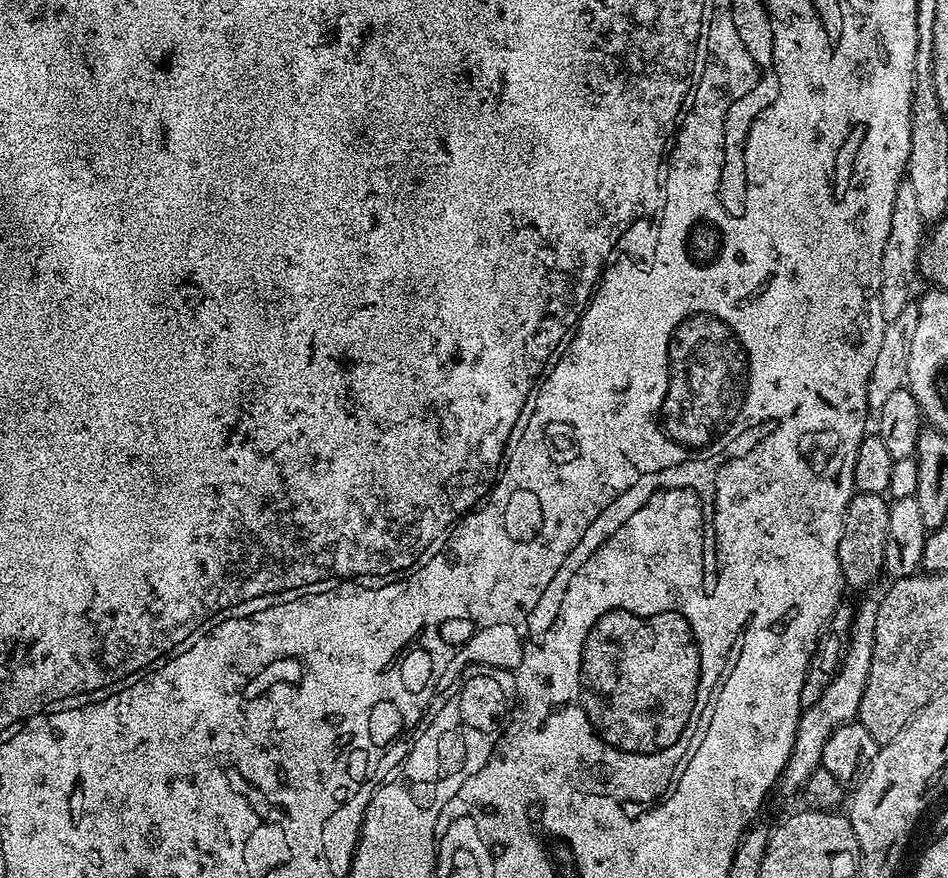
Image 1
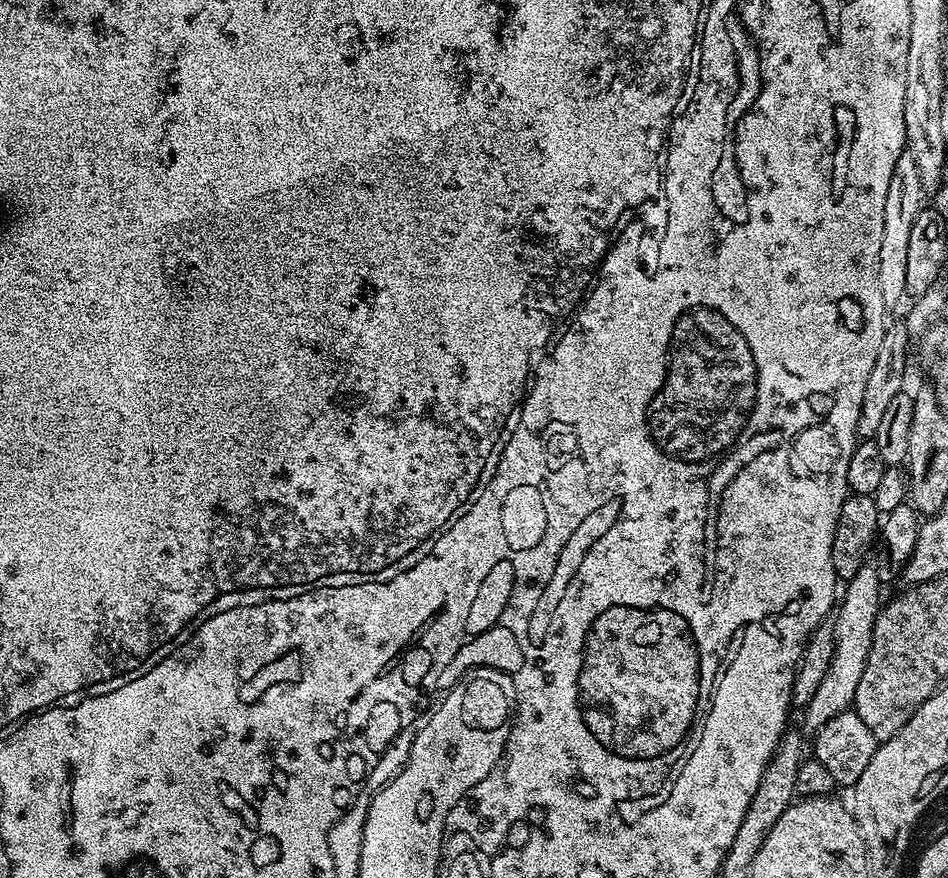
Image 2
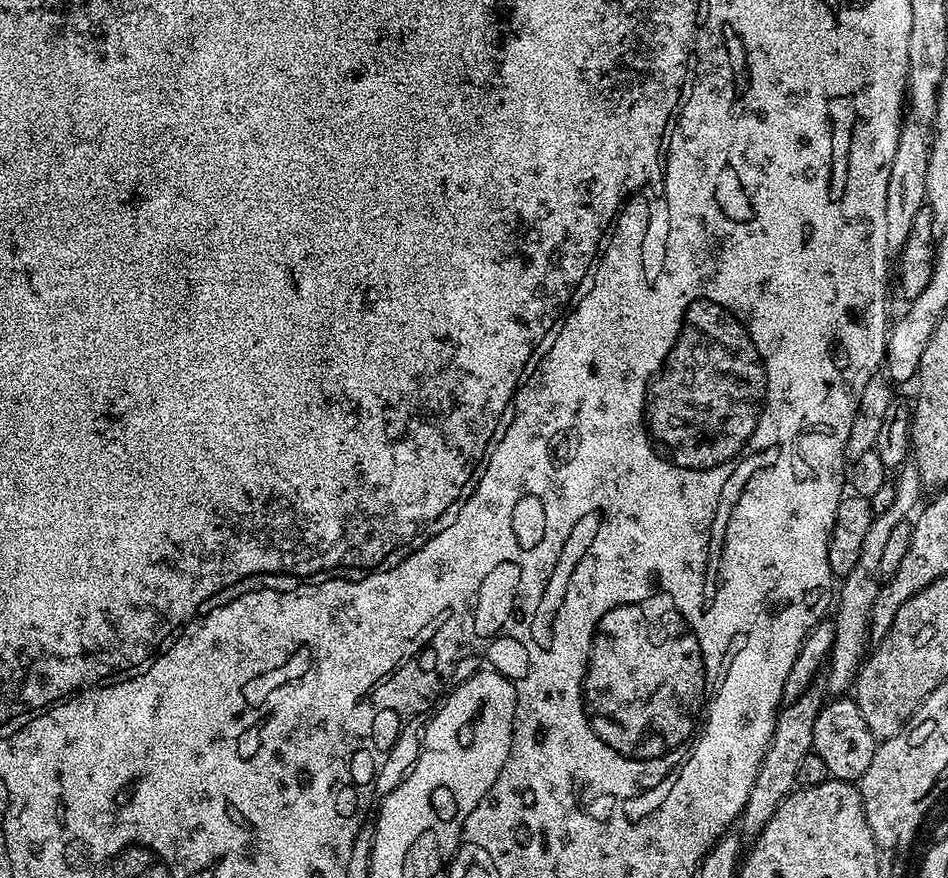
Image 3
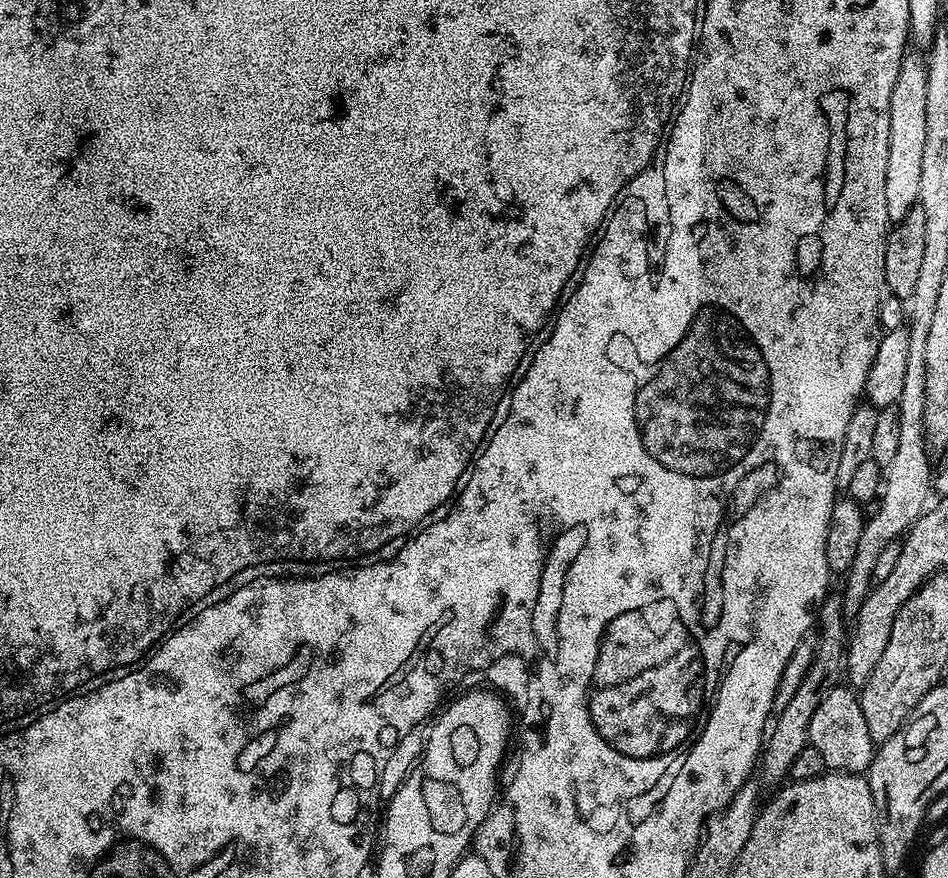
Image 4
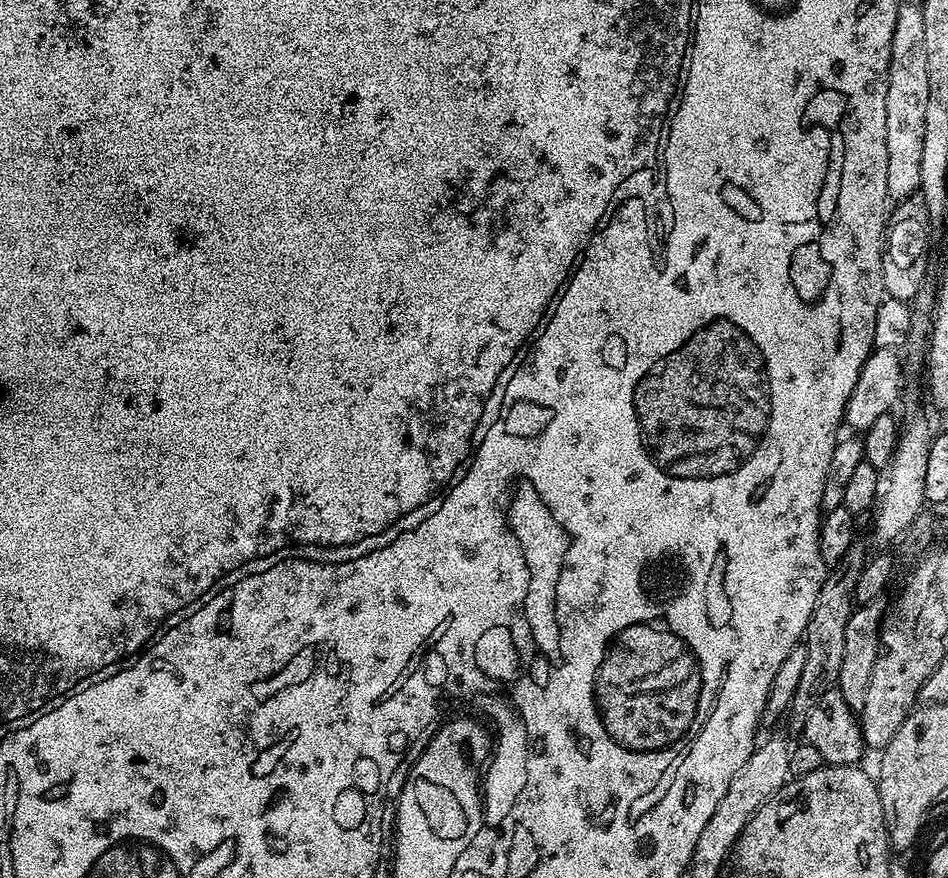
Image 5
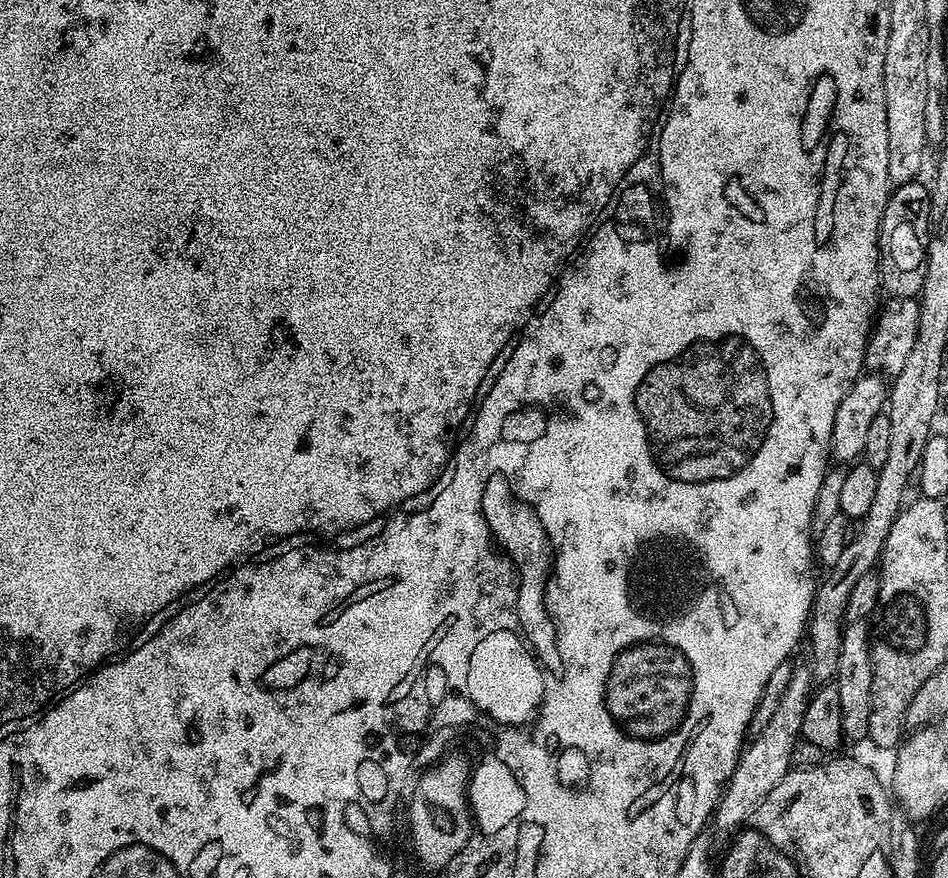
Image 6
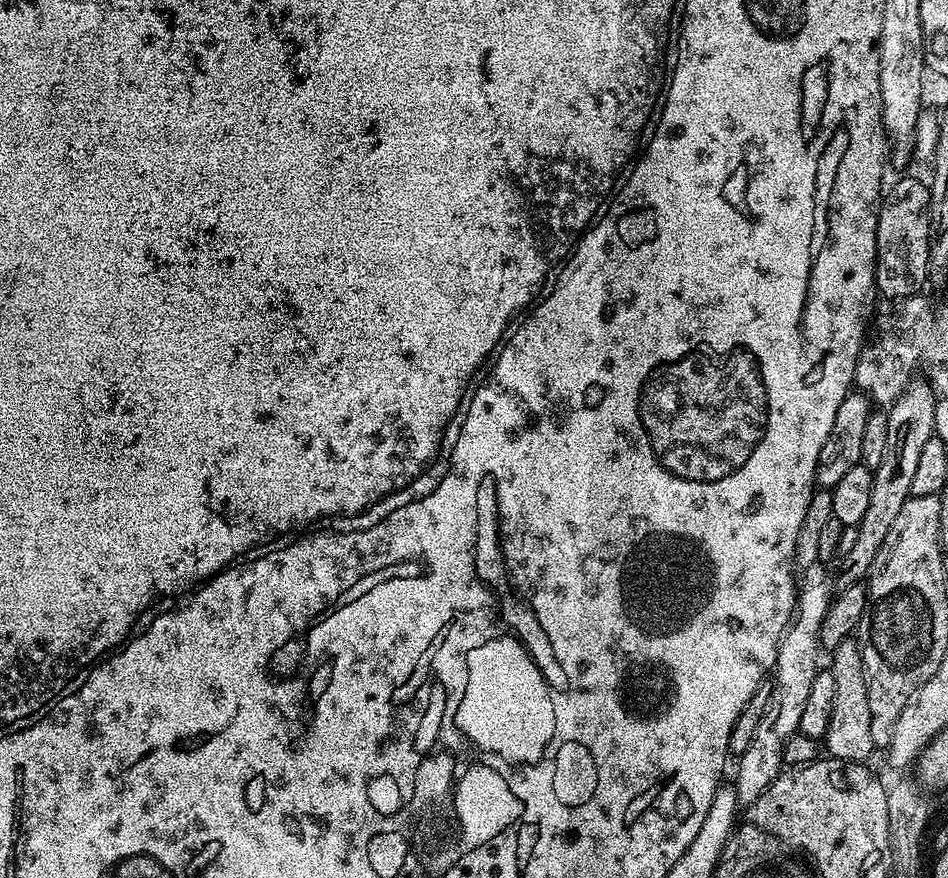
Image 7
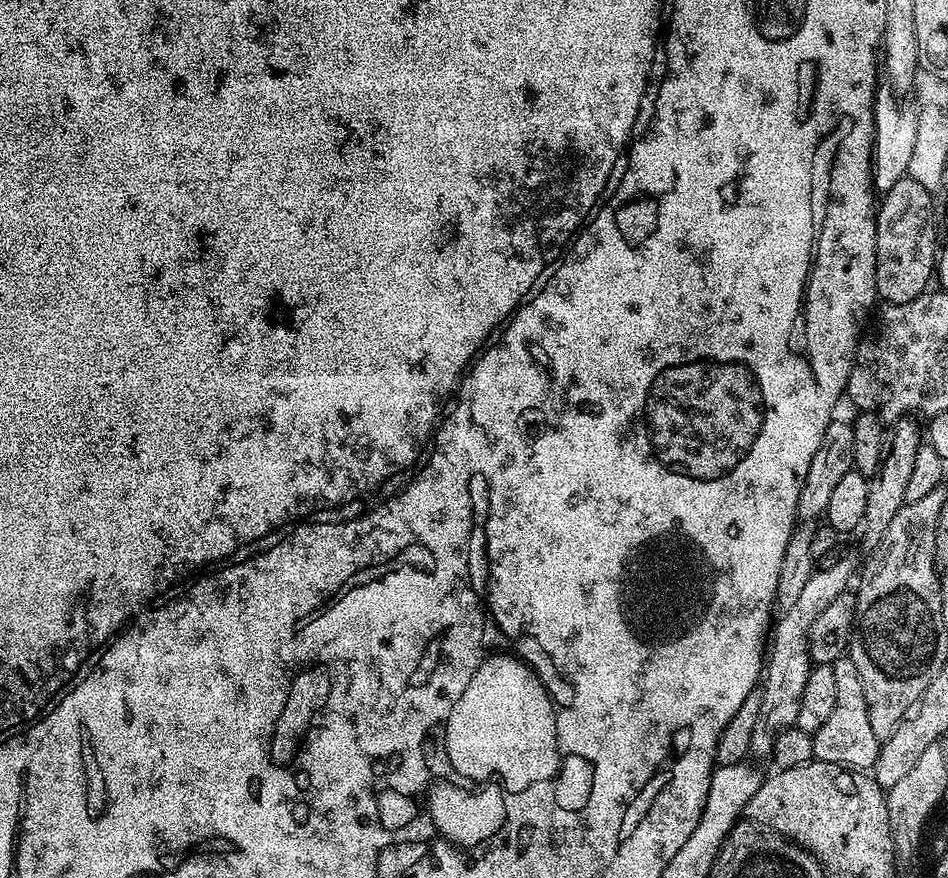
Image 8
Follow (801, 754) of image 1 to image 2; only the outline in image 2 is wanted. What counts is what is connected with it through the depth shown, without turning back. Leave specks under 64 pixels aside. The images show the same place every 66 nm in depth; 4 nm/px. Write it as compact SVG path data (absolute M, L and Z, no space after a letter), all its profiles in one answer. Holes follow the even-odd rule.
M866 562L850 578L842 588L838 607L834 612L836 622L836 649L830 662L830 670L826 670L826 678L818 686L814 698L810 698L807 708L803 709L804 724L810 730L820 729L838 714L849 711L853 707L858 681L862 678L862 670L866 670L866 658L870 658L870 646L874 638L874 622L882 607L880 600L882 585L878 578L875 563Z

